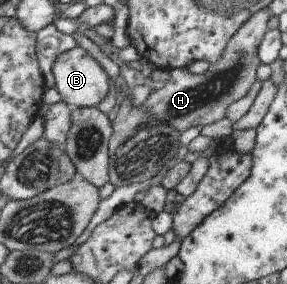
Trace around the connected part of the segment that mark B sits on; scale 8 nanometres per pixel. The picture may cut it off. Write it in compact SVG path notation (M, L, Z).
M76 45L61 53L51 65L54 88L70 108L96 107L107 93L110 78Z

